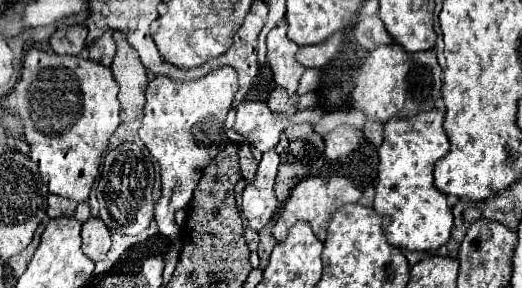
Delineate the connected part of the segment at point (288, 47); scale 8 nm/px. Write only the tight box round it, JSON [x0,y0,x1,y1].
[266,26,304,94]

